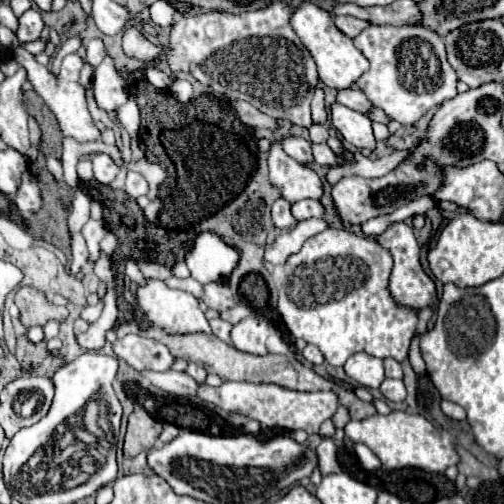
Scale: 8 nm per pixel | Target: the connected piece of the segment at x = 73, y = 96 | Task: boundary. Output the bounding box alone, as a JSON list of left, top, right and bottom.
[15,48,101,142]

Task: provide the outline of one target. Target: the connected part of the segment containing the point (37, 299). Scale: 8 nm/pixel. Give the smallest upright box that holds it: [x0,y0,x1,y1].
[15,286,65,328]

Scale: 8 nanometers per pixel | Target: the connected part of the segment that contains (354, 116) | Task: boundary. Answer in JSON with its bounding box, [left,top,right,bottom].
[329,102,375,156]

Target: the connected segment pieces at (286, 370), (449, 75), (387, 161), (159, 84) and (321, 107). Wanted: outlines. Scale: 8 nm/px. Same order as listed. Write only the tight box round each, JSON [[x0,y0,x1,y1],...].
[[145,328,375,420],[353,26,457,124],[327,150,409,184],[145,68,173,90],[311,88,327,124]]

